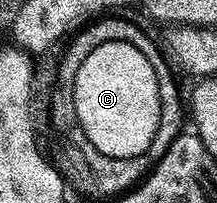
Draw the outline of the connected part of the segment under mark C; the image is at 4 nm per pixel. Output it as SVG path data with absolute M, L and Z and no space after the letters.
M109 41L97 45L97 49L93 49L85 61L81 61L81 69L77 69L75 78L77 117L81 121L81 129L85 129L85 137L89 137L95 148L105 153L108 159L128 159L146 153L157 133L161 117L157 85L158 75L153 73L153 65L149 65L141 49L125 45L125 41Z

